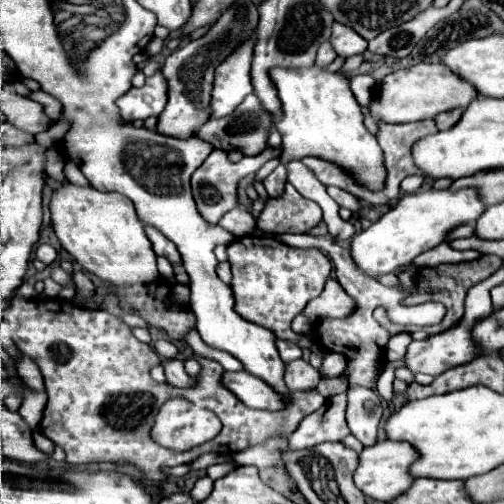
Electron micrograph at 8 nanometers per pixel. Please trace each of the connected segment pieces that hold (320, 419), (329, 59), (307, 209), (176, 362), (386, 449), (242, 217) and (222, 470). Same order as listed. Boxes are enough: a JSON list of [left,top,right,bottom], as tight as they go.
[[289,393,349,449],[315,43,337,67],[257,183,319,233],[161,359,195,387],[353,439,417,501],[219,209,255,237],[207,461,237,480]]

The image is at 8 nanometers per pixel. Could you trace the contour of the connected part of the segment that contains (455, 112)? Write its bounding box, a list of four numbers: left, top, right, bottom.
[435,109,463,129]

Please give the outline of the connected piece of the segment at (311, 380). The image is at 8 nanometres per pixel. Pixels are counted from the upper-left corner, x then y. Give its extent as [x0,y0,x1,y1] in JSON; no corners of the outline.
[285,359,317,389]

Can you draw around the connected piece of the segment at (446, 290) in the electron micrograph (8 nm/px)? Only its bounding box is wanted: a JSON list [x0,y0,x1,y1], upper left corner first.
[419,255,499,335]

